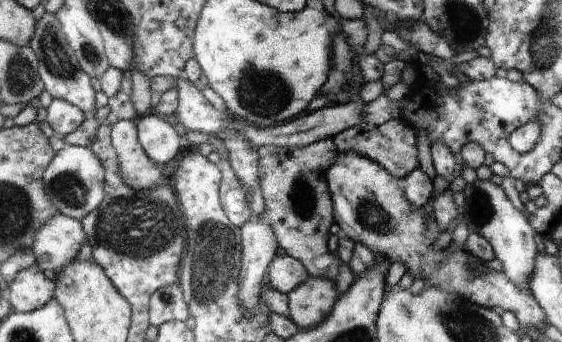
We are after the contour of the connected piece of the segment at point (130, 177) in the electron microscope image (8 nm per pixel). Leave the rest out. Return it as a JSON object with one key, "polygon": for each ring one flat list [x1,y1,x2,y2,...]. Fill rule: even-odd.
{"polygon":[[119,120,112,129,112,142,121,162,121,174,126,185,144,192,168,183,162,176,162,168,156,166,156,161,150,160,141,142,136,140,134,122]]}

